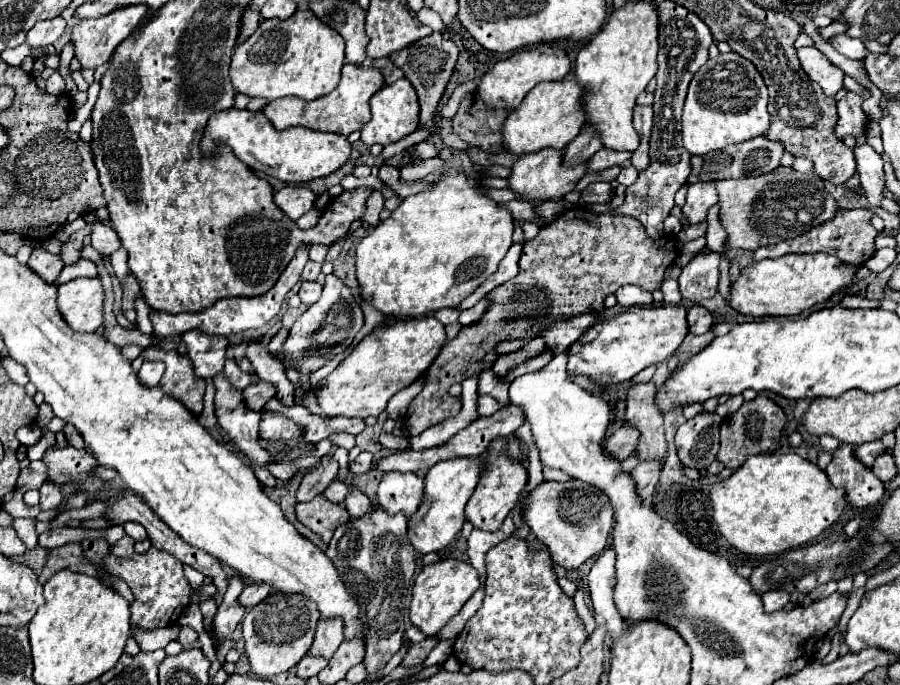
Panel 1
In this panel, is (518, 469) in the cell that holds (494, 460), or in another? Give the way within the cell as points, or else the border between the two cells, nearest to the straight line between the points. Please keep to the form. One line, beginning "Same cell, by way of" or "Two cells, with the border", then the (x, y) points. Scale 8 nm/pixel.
Same cell, by way of (506, 466)

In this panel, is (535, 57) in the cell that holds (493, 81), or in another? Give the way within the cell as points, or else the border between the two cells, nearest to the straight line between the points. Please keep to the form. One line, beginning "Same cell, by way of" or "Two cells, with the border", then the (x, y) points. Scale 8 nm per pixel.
Same cell, by way of (502, 85), (521, 79)

